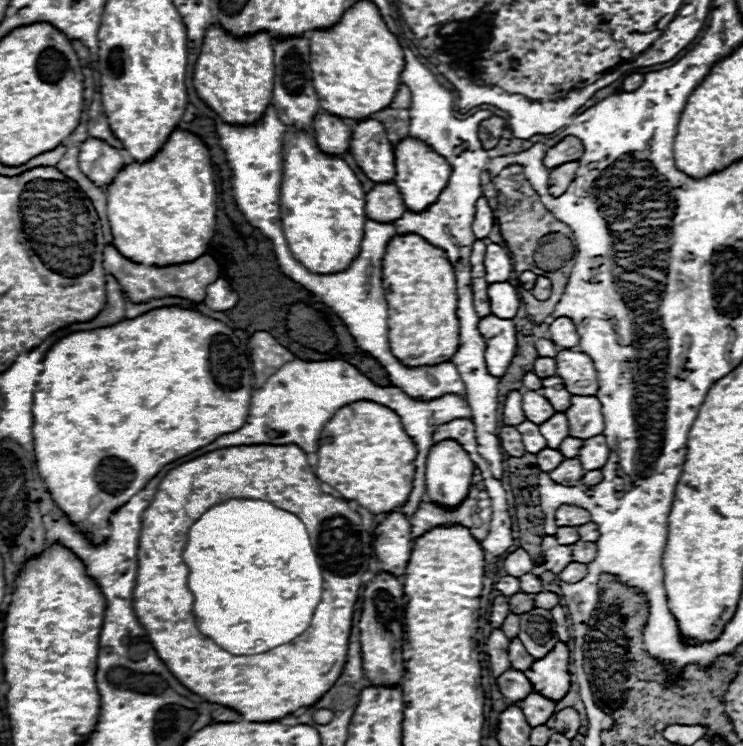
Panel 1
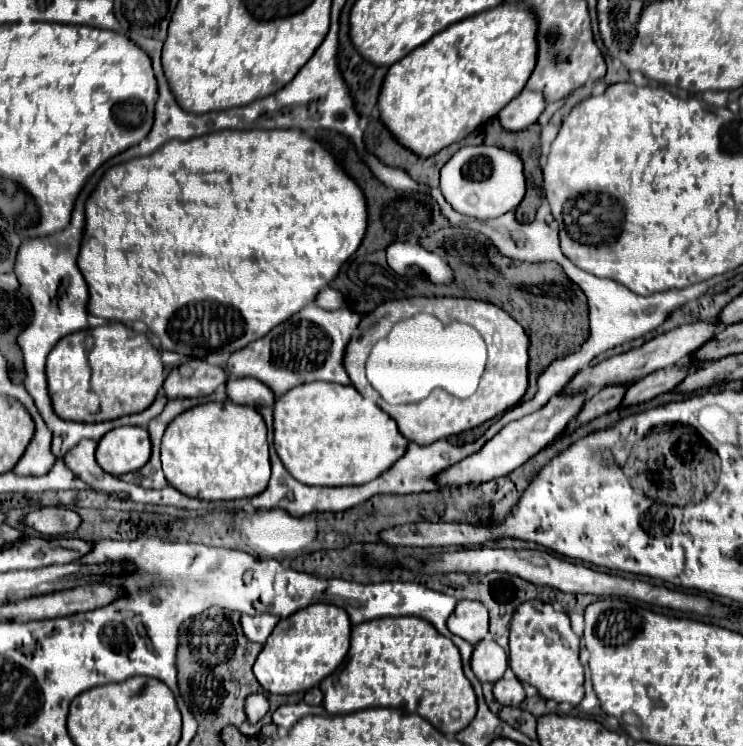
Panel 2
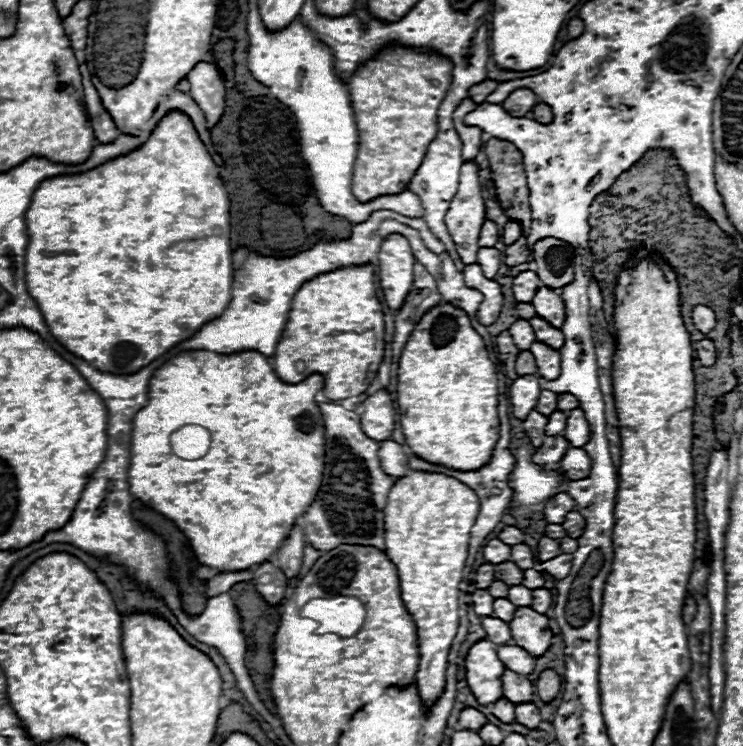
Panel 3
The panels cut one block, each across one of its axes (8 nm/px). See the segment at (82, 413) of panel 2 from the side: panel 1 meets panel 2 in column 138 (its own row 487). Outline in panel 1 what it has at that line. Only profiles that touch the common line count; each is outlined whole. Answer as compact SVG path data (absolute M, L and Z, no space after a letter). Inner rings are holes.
M352 402L348 406L342 406L338 414L328 420L324 432L320 434L316 476L322 482L336 488L346 500L356 500L358 506L370 512L386 514L408 498L414 478L414 460L416 460L416 446L412 438L406 436L400 424L400 416L394 410L388 410L388 406L380 406L376 402Z

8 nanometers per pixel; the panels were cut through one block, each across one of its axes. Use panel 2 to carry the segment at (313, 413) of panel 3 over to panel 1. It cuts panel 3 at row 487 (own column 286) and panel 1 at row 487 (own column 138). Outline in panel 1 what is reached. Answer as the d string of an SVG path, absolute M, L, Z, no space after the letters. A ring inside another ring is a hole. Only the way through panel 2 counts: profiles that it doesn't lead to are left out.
M296 444L218 448L172 468L162 478L152 506L144 510L138 576L132 594L134 612L158 656L190 692L212 704L238 710L248 722L270 722L314 704L340 678L348 652L352 610L362 586L362 574L370 570L372 558L372 534L364 530L360 514L344 498L334 498L320 490L320 480L308 468L306 454ZM230 498L266 500L300 516L312 538L324 578L322 602L308 630L284 646L254 656L234 656L198 632L192 614L194 596L186 586L188 568L182 562L184 538L190 526L208 508Z

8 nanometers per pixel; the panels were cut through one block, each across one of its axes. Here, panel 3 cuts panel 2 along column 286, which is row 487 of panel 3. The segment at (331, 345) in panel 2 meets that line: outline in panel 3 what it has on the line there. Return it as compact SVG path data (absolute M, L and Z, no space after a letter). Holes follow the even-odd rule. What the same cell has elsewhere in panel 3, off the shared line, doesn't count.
M318 402L324 418L324 478L320 494L302 516L308 544L316 550L332 550L338 544L362 544L386 550L384 546L384 506L394 478L384 474L378 460L378 442L362 432L360 416L336 402Z

